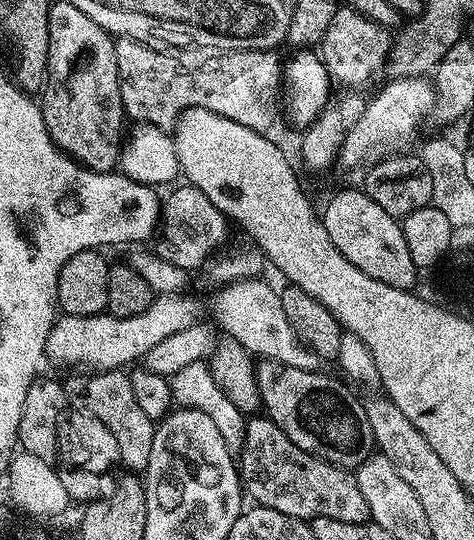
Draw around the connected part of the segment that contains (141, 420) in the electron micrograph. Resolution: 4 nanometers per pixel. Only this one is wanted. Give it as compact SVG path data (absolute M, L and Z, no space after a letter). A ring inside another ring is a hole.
M106 369L88 375L80 385L79 408L85 413L94 415L94 419L99 419L114 434L114 439L118 439L120 465L128 468L125 470L143 471L148 468L156 421L138 407L127 372L120 369Z

